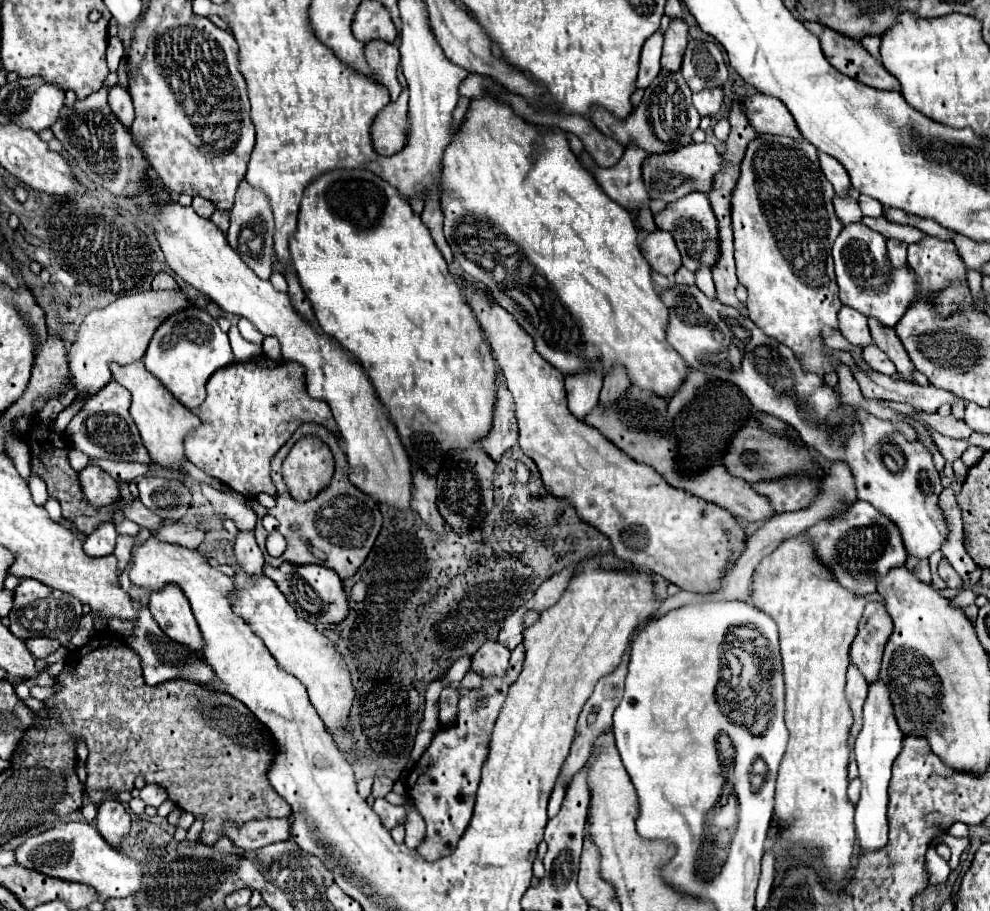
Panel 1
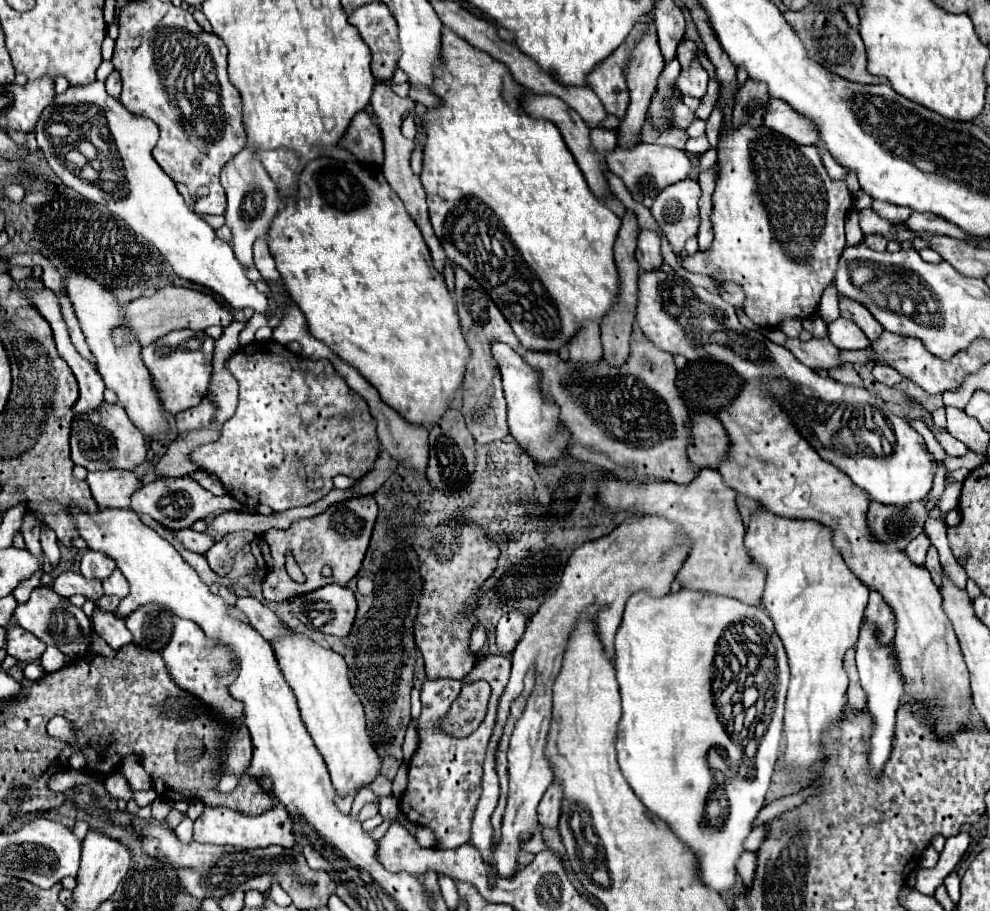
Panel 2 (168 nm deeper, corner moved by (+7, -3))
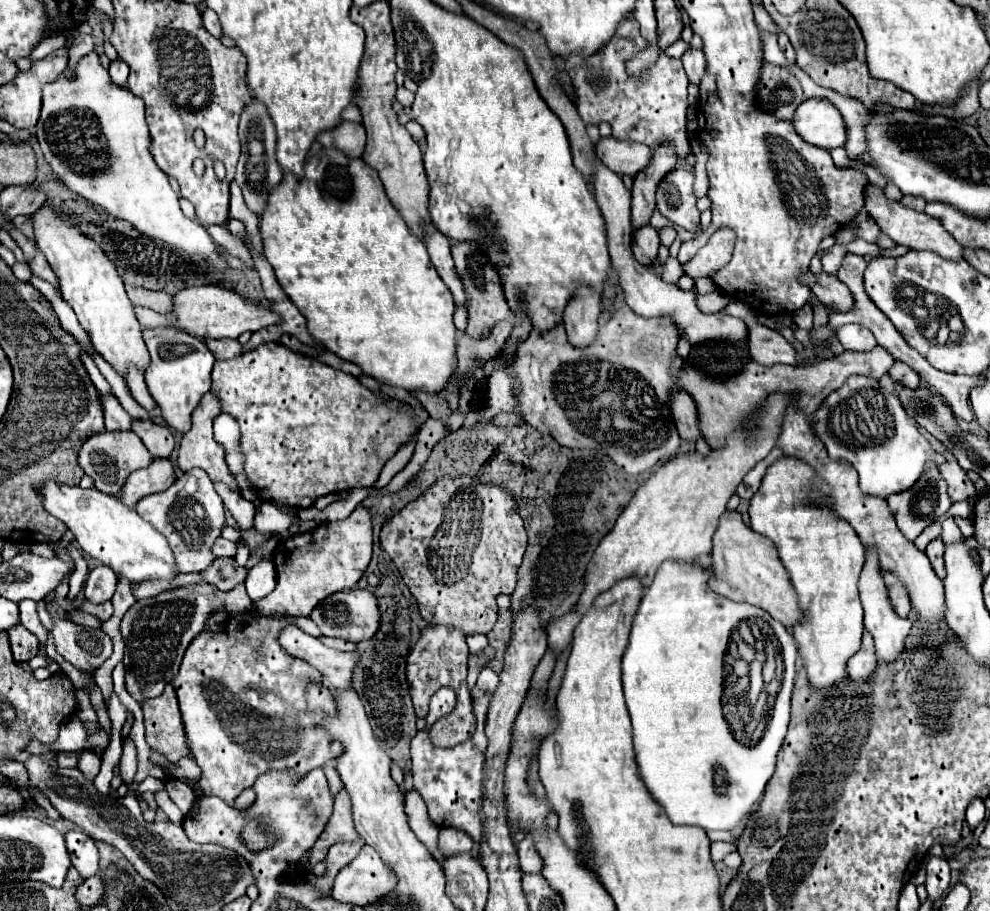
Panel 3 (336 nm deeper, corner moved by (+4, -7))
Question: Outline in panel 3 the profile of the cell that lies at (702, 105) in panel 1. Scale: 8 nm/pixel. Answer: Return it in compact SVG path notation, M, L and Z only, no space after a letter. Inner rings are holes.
M687 49L685 55L681 57L683 61L683 67L685 67L685 73L687 73L687 79L691 85L699 85L701 79L705 77L705 71L707 71L707 65L705 65L705 55L701 49Z

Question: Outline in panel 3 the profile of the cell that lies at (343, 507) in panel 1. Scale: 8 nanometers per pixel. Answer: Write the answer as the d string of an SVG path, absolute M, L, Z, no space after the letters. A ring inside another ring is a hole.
M357 505L355 511L343 521L327 521L311 531L293 535L279 543L279 551L273 555L277 571L277 587L253 603L257 615L281 613L281 615L303 615L307 617L311 609L325 597L351 589L365 573L371 559L373 545L373 525L371 513L365 505Z

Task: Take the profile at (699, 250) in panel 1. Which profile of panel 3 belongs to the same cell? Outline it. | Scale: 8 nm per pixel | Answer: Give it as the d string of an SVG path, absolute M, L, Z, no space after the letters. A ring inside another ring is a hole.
M673 169L665 175L657 187L657 209L661 215L691 233L697 233L699 227L699 209L697 197L693 193L693 173L685 169Z

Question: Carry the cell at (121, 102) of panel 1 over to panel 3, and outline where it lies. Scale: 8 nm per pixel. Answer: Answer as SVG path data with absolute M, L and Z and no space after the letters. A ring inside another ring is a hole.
M115 59L115 61L111 61L111 65L109 65L109 77L111 77L111 81L113 81L115 85L125 87L125 85L127 85L127 77L129 77L129 67L127 67L121 59Z

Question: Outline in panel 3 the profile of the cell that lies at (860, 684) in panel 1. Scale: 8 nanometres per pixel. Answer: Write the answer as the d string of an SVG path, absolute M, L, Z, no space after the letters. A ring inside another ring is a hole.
M865 631L863 633L863 645L861 649L849 659L847 663L847 671L849 671L849 677L855 681L855 683L865 683L871 673L875 671L877 667L877 661L875 661L875 647L873 647L873 639L869 639L869 633Z

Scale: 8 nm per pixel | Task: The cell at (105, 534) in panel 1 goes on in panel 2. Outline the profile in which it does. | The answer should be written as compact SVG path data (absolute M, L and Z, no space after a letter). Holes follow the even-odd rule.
M86 551L82 555L82 563L80 563L80 569L82 569L82 575L86 579L98 579L98 581L104 581L112 575L112 571L116 569L114 561L110 557L106 557L104 553L94 553L94 551Z

